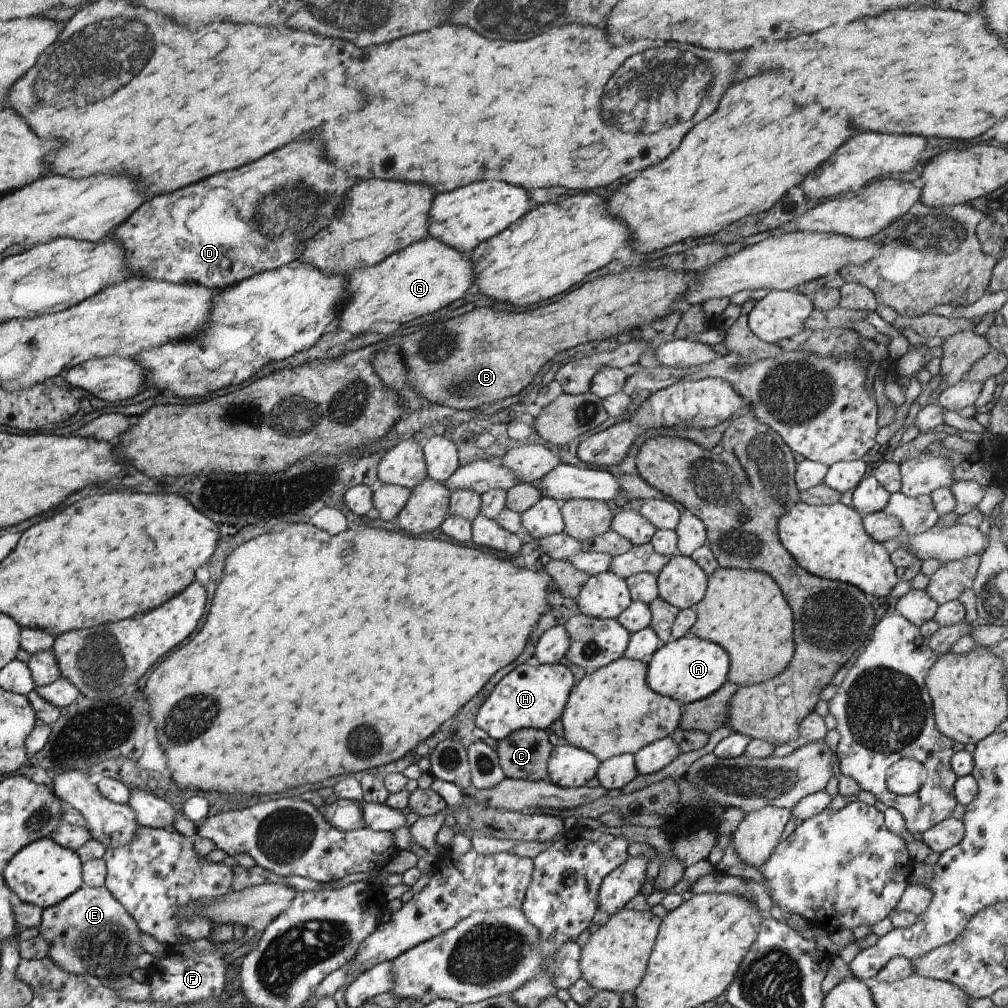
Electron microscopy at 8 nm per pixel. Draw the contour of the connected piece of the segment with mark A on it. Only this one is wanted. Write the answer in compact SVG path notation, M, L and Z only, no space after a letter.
M687 632L678 640L665 643L653 652L646 666L645 684L656 694L685 706L710 696L723 686L729 672L729 656L719 644Z

